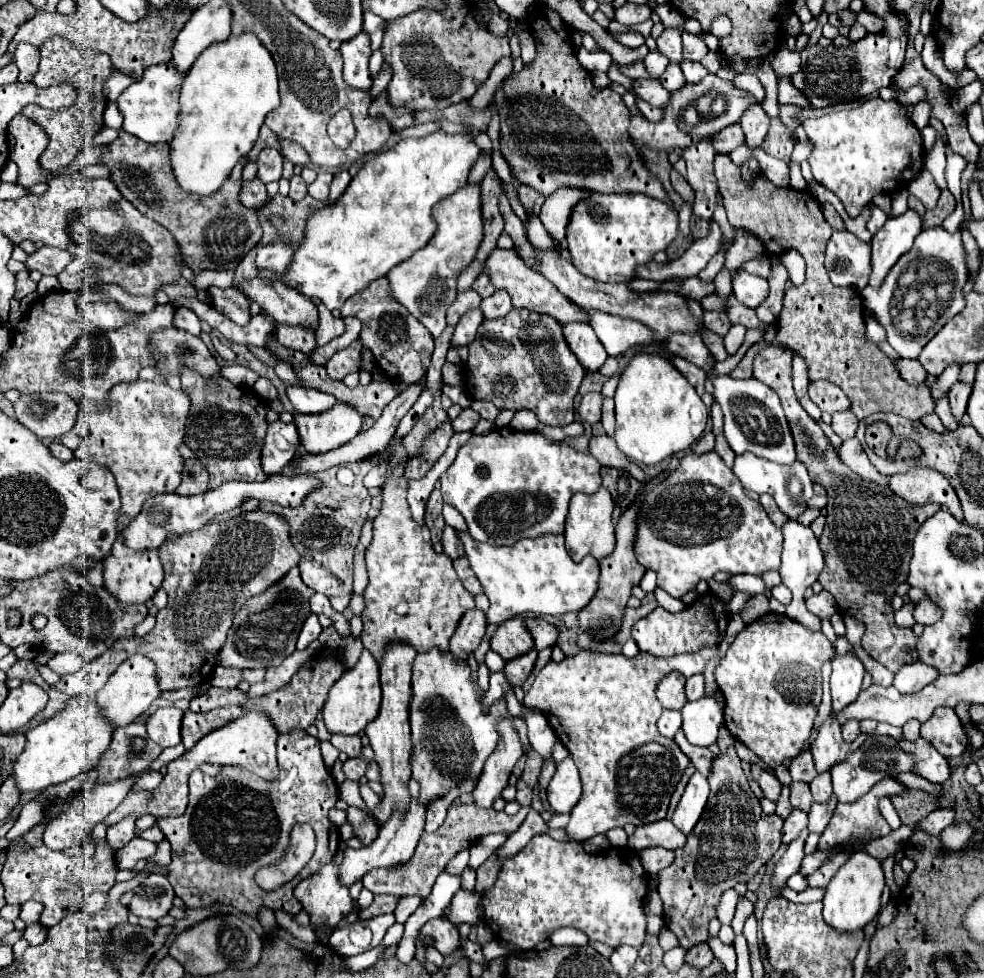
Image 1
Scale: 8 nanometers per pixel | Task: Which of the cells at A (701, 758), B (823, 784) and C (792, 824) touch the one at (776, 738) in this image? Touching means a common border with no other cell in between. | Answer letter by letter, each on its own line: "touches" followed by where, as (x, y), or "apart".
A: apart
B: apart
C: apart

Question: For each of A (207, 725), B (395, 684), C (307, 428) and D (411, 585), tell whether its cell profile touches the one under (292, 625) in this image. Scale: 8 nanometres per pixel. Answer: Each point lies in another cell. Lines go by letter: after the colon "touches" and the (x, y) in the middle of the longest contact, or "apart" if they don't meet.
A: apart
B: apart
C: apart
D: apart

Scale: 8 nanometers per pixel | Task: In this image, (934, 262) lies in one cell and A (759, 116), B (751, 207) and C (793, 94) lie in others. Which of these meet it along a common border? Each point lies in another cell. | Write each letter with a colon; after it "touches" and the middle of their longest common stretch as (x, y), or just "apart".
A: apart
B: touches (862, 301)
C: apart

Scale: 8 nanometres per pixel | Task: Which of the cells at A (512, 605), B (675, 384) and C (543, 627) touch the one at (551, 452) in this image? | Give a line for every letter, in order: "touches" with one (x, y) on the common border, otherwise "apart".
A: touches (514, 541)
B: apart
C: apart

